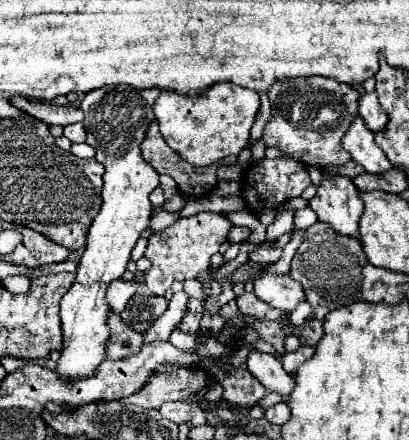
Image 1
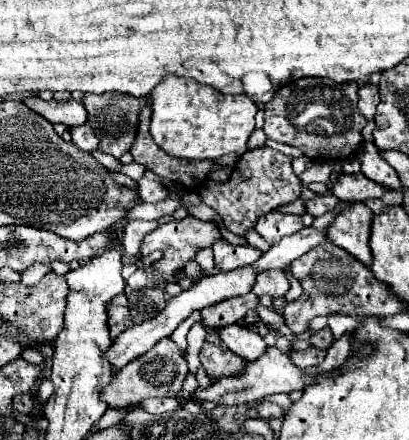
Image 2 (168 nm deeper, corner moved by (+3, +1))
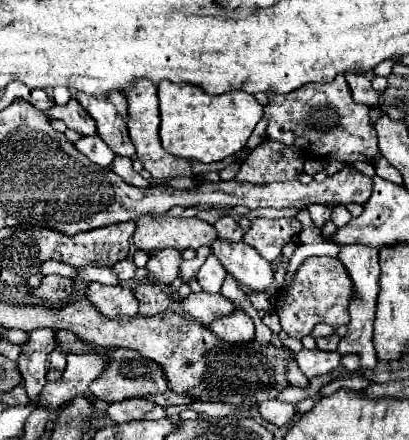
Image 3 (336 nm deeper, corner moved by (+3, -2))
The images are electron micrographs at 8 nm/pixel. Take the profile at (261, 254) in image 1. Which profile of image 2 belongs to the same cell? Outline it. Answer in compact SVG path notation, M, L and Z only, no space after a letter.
M223 239L213 245L213 251L215 251L215 265L221 271L231 271L243 265L249 265L251 261L257 261L263 255L257 247L251 247L251 245L235 247L235 245L225 243Z

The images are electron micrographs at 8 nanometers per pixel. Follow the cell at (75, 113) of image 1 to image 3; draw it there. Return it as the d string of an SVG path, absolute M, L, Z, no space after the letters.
M71 98L65 106L53 106L49 110L49 118L63 120L67 124L67 128L79 132L81 136L95 136L97 134L95 120L83 110L83 106L75 98Z

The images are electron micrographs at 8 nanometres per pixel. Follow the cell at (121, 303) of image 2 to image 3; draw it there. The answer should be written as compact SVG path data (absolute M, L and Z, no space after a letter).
M91 282L85 290L85 296L95 304L95 308L107 316L135 316L137 314L137 300L129 288L123 286L105 286L99 282Z

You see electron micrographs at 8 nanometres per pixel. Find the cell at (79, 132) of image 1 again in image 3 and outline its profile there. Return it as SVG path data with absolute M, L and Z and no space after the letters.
M85 136L79 142L75 142L75 148L99 166L111 166L111 162L115 158L113 150L99 136Z

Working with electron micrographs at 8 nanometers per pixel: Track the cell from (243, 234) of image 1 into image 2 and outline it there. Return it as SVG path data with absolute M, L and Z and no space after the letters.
M261 147L239 157L235 171L227 183L207 181L201 189L201 201L221 215L225 227L231 233L247 235L251 229L255 229L261 215L295 201L301 189L303 183L291 169L291 157L269 147Z

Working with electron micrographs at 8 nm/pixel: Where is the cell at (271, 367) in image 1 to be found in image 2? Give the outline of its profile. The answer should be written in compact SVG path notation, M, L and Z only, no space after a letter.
M241 325L223 327L219 333L221 333L223 343L235 355L243 357L245 361L257 361L257 357L261 357L267 351L267 345L261 339L261 335L259 333L253 333L249 329L243 329Z

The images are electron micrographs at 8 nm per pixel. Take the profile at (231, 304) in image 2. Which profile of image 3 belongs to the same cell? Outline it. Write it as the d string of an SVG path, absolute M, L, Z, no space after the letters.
M197 292L197 294L191 294L181 300L181 310L185 314L189 314L191 318L195 318L197 322L201 322L203 326L209 326L219 316L227 316L237 308L231 300L223 298L221 294Z

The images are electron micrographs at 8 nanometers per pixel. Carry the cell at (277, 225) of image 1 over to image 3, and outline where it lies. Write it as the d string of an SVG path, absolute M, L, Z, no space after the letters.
M115 156L113 164L111 164L111 170L115 170L115 174L119 174L119 176L121 176L127 184L131 184L131 186L139 186L139 188L151 186L151 182L147 182L139 172L133 170L133 162L131 162L131 158Z

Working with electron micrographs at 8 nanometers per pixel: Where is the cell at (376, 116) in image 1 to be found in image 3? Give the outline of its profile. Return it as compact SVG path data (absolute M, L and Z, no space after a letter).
M347 72L345 80L353 92L353 100L359 104L367 104L367 106L377 106L379 104L379 92L373 90L369 78L365 74L355 74L355 72Z

